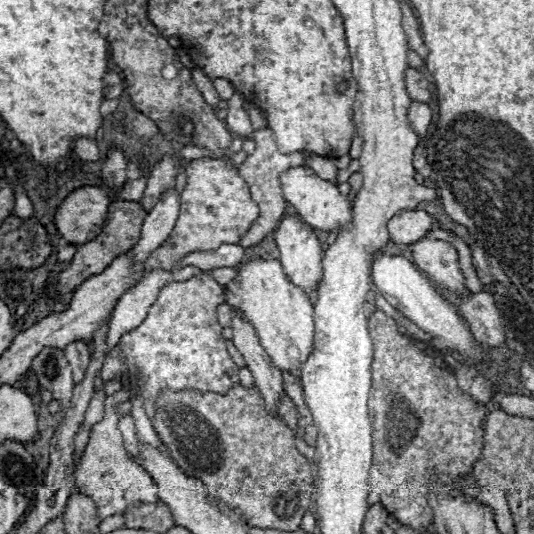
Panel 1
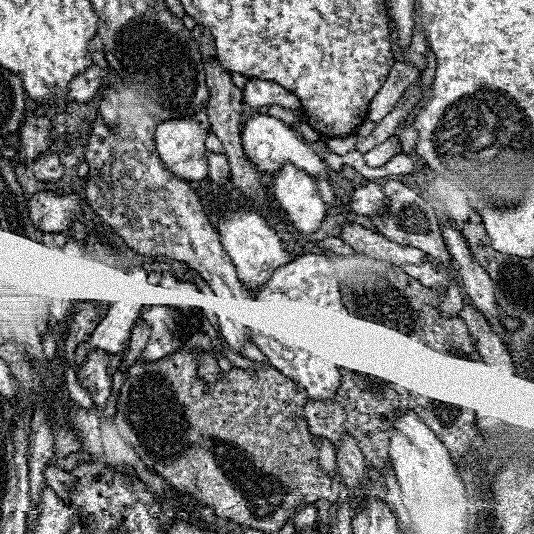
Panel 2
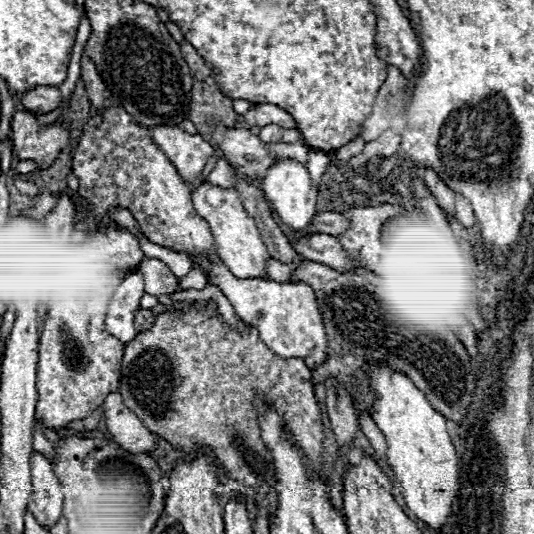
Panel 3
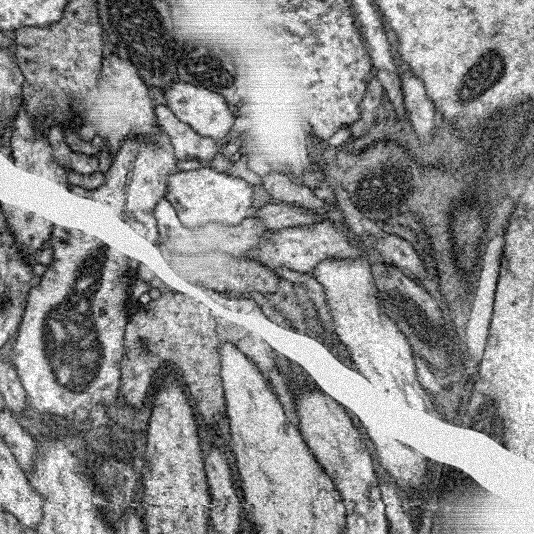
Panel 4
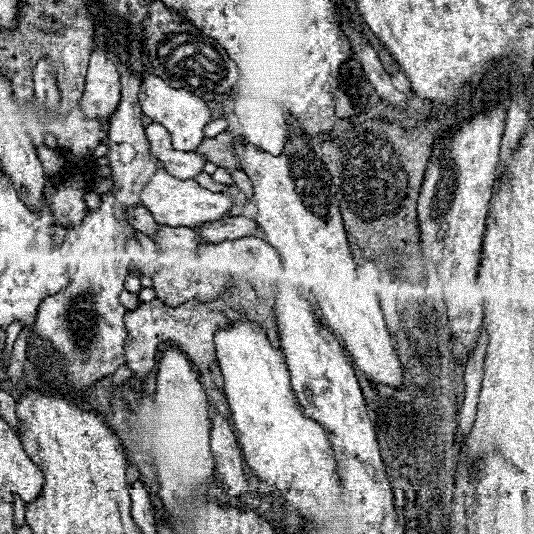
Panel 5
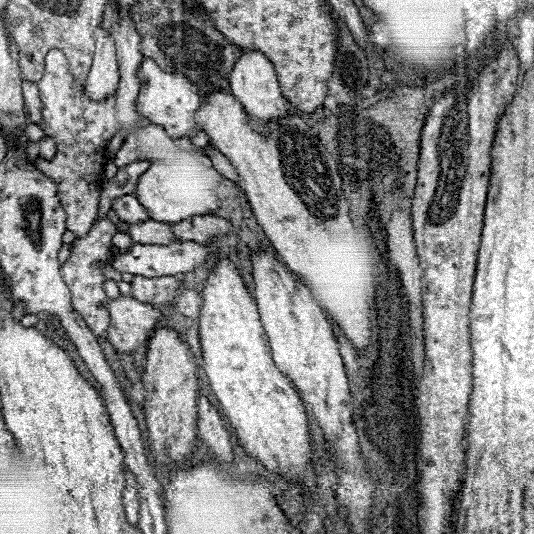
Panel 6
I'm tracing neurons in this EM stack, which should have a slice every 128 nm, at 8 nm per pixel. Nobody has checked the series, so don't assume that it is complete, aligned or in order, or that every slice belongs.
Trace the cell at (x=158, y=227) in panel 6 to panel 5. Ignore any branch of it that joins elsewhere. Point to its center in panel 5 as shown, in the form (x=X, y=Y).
(x=184, y=243)

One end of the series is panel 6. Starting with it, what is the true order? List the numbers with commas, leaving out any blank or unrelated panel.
6, 5, 4, 3, 2, 1

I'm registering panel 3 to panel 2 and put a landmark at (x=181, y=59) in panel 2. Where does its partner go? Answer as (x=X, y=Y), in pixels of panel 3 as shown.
(x=174, y=81)

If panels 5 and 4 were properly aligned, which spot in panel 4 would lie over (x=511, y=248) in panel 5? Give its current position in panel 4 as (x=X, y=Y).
(x=518, y=247)

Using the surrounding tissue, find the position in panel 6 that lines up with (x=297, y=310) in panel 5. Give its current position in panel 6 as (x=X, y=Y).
(x=291, y=310)

